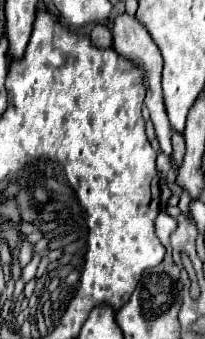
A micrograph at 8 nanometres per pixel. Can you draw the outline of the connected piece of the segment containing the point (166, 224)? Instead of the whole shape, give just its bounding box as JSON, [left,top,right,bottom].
[156,212,178,250]

